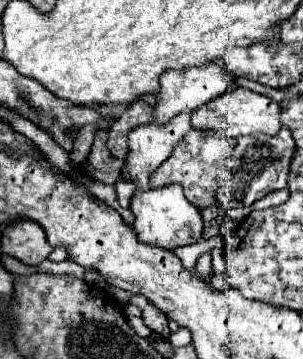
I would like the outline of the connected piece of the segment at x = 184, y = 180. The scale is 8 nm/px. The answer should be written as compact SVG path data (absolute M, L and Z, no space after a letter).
M191 129L183 141L173 149L171 157L165 159L165 163L151 175L151 187L163 187L169 183L181 183L185 189L185 197L199 209L209 207L211 203L215 203L215 191L219 187L219 169L223 167L223 163L227 161L227 157L231 155L231 147L235 145L233 139L217 135L217 133L209 133L209 131L199 131L199 129Z

